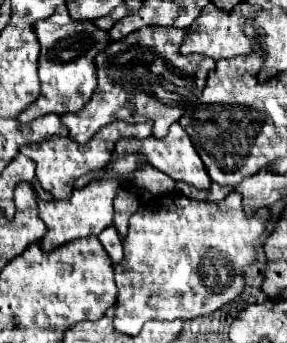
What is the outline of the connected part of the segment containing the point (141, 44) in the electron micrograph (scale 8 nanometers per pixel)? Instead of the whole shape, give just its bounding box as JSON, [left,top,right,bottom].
[60,26,216,144]

